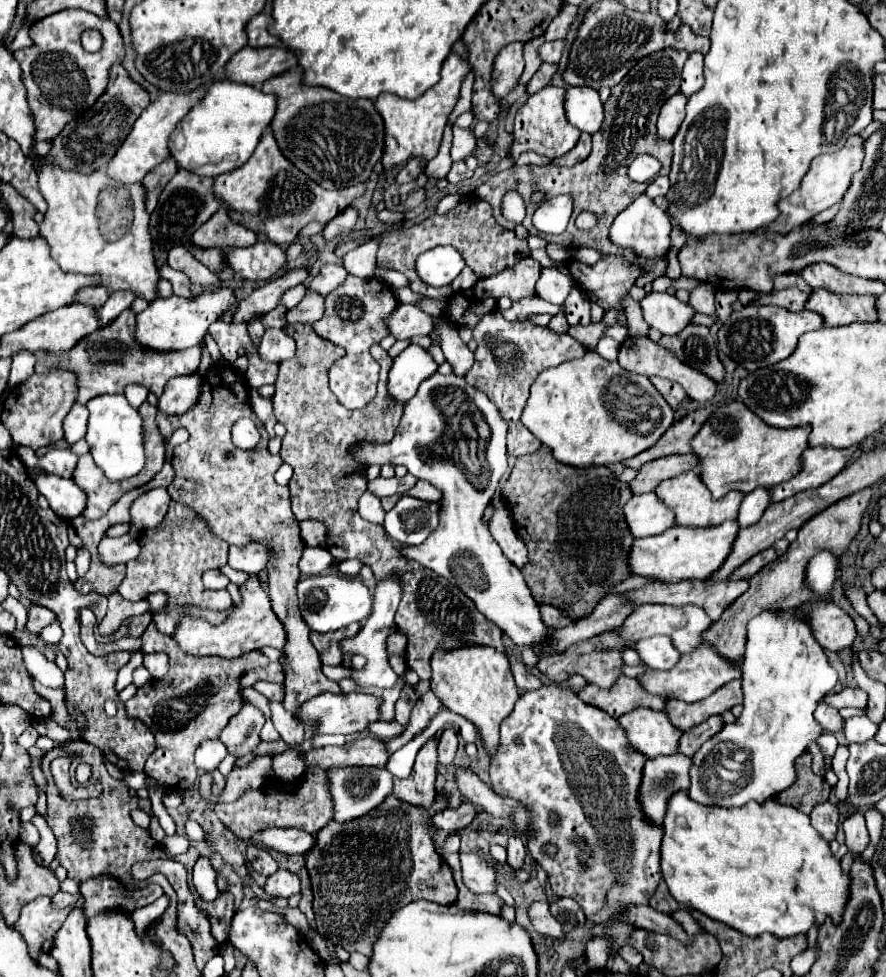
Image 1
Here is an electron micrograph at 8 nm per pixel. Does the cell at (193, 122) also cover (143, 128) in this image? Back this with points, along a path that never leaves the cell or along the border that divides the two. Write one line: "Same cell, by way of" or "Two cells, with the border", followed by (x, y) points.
Two cells, with the border (170, 156), (168, 149), (169, 136), (176, 128), (176, 125), (186, 116), (186, 113), (204, 96), (207, 86)

